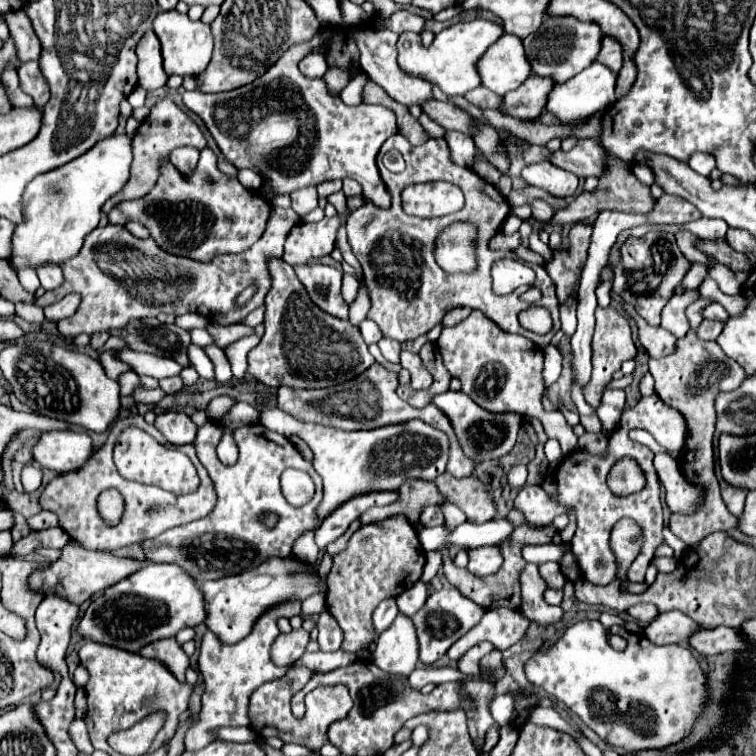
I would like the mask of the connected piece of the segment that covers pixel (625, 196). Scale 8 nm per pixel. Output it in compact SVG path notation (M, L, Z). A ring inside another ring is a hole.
M609 160L605 166L605 176L599 176L599 184L593 192L583 192L579 194L571 204L565 208L557 210L551 224L575 224L579 220L587 220L593 214L599 214L601 210L619 210L619 212L629 212L629 214L639 214L639 212L649 212L655 204L655 198L651 196L649 186L645 186L635 174L631 164L621 164L621 160Z

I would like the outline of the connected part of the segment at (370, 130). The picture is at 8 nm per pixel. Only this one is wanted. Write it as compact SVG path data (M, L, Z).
M321 27L317 34L305 42L291 46L261 78L257 78L253 84L245 84L241 88L219 92L219 94L205 94L201 90L185 92L183 102L189 110L193 110L197 116L203 118L205 126L209 128L211 136L219 144L221 152L227 156L231 164L237 168L253 168L259 170L261 176L269 182L269 188L261 188L261 196L267 200L273 200L281 194L291 194L305 186L317 186L325 180L335 178L353 178L363 186L363 196L369 198L379 208L391 208L391 194L385 186L385 182L379 176L379 168L375 164L377 152L381 144L397 132L397 118L395 112L385 106L375 104L359 104L359 106L345 106L339 96L333 96L327 92L327 86L321 78L309 80L305 78L297 64L315 48L325 44L329 40L331 32L326 27Z

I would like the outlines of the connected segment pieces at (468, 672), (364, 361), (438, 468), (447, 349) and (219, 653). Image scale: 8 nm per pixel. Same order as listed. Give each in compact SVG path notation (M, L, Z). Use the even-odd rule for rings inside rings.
M481 642L477 646L473 646L471 650L467 650L467 654L459 660L459 670L465 674L465 676L477 676L481 672L479 668L479 660L489 654L493 650L493 646L489 642Z
M269 258L269 274L271 274L271 288L265 296L265 334L261 342L249 352L249 372L267 386L291 386L291 388L327 388L343 384L361 372L365 372L375 360L367 352L367 344L359 328L351 322L337 320L323 310L319 310L307 296L303 284L297 280L293 266L289 266L281 258Z
M263 408L261 424L271 428L283 436L295 434L309 444L315 454L313 468L323 478L325 494L317 508L317 528L329 512L335 512L339 504L345 500L353 500L353 496L361 492L395 492L405 480L435 480L445 472L449 442L447 436L421 422L411 420L405 424L383 426L375 430L339 430L333 426L319 426L309 422L299 422L297 418L281 412L279 408Z
M473 310L471 316L457 326L443 328L437 346L449 374L461 380L461 392L465 392L477 406L487 412L517 412L521 416L527 414L538 418L546 435L558 440L564 456L579 449L578 438L563 414L560 411L545 412L541 408L541 394L545 390L541 378L543 352L531 340L501 330L483 312Z
M281 604L281 608L269 608L261 620L257 620L257 628L237 644L221 644L211 632L205 632L199 644L199 658L197 670L205 680L205 692L201 698L201 714L199 720L187 730L185 736L185 750L201 750L209 742L213 742L213 730L225 726L249 726L247 718L247 704L249 696L265 682L281 678L289 668L279 668L271 662L269 648L277 638L277 618L281 616L295 616L301 614L301 604Z

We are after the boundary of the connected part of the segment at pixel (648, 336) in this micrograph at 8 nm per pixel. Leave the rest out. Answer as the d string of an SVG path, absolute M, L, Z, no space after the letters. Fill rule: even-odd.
M611 292L611 298L613 298L615 302L619 302L619 304L623 306L623 310L635 320L637 330L639 330L639 342L641 342L641 346L647 350L647 354L649 354L651 358L661 358L661 356L667 356L669 352L675 350L675 340L677 340L677 338L675 338L671 332L663 330L661 326L653 328L653 326L645 324L645 320L641 320L641 316L637 316L635 308L633 308L631 304L625 304L625 302L621 300L621 296L617 296L617 294Z

